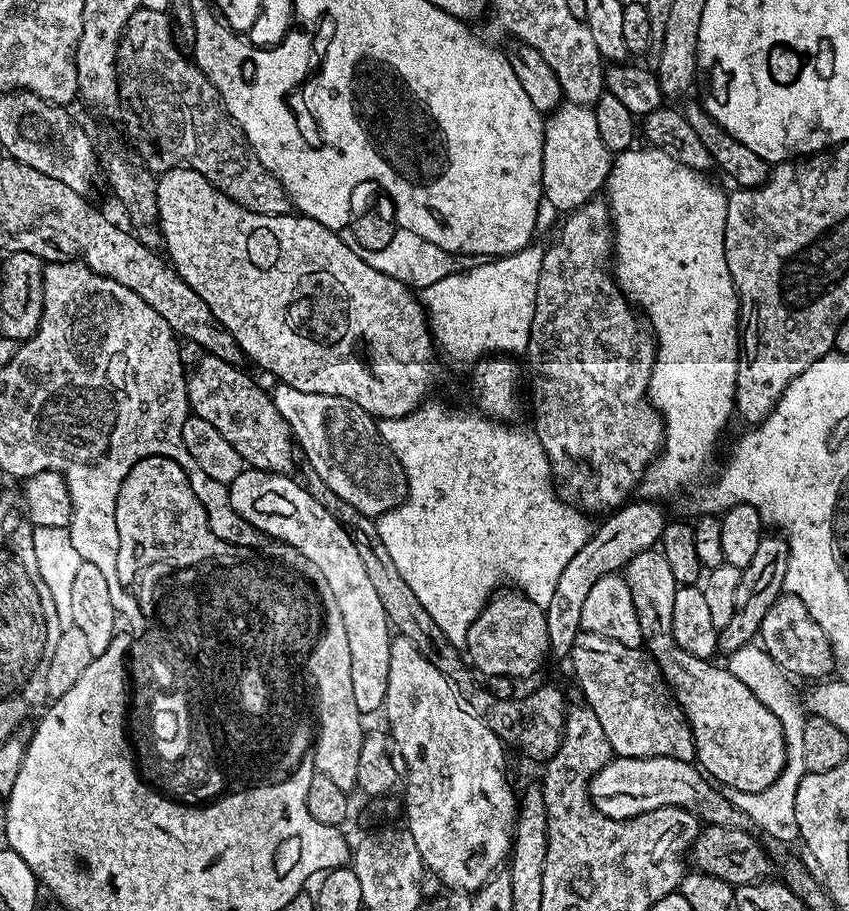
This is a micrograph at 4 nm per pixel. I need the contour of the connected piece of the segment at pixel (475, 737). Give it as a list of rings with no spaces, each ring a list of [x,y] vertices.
[[[396,634],[393,635],[391,640],[390,646],[390,670],[388,671],[387,678],[385,680],[385,693],[384,693],[384,707],[383,707],[384,715],[386,714],[386,720],[388,722],[387,729],[389,735],[392,735],[395,742],[398,744],[398,748],[402,751],[403,760],[406,762],[406,770],[408,771],[406,777],[406,789],[408,788],[408,793],[405,796],[402,796],[402,804],[403,807],[406,809],[406,816],[408,812],[408,821],[406,821],[407,830],[414,836],[415,845],[418,846],[418,851],[421,855],[421,861],[423,862],[425,869],[429,873],[433,872],[434,875],[437,876],[440,880],[445,880],[448,883],[447,887],[452,890],[459,890],[462,892],[467,892],[469,894],[475,893],[476,889],[480,888],[486,881],[488,881],[491,876],[496,875],[498,869],[509,859],[510,853],[512,851],[512,836],[513,836],[513,829],[516,826],[516,814],[518,811],[518,796],[517,793],[514,791],[512,793],[512,784],[508,781],[508,776],[504,771],[507,770],[508,764],[506,762],[506,751],[505,745],[503,743],[503,739],[499,736],[499,733],[493,728],[493,730],[485,723],[486,720],[483,717],[478,717],[473,715],[471,711],[464,707],[463,703],[460,701],[459,696],[456,693],[456,689],[453,685],[449,682],[446,677],[439,673],[437,669],[430,662],[426,661],[425,656],[422,654],[420,650],[418,650],[417,646],[414,645],[414,642],[410,641],[405,636]]]

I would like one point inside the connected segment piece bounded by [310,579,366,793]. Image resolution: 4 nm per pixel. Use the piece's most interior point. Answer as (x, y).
(339, 735)

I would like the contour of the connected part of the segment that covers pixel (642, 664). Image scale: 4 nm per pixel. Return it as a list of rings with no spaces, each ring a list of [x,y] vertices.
[[[581,630],[570,653],[576,680],[584,691],[587,707],[602,724],[602,730],[617,757],[646,759],[673,756],[695,761],[692,728],[680,704],[672,696],[658,666],[643,647],[622,646],[610,638]]]

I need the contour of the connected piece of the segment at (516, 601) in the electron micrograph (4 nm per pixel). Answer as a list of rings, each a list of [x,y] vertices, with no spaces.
[[[519,590],[504,591],[493,595],[488,605],[478,614],[476,621],[468,628],[466,656],[471,667],[484,678],[528,676],[539,666],[540,659],[544,655],[547,657],[550,652],[544,609],[530,602],[530,598],[526,598]]]

